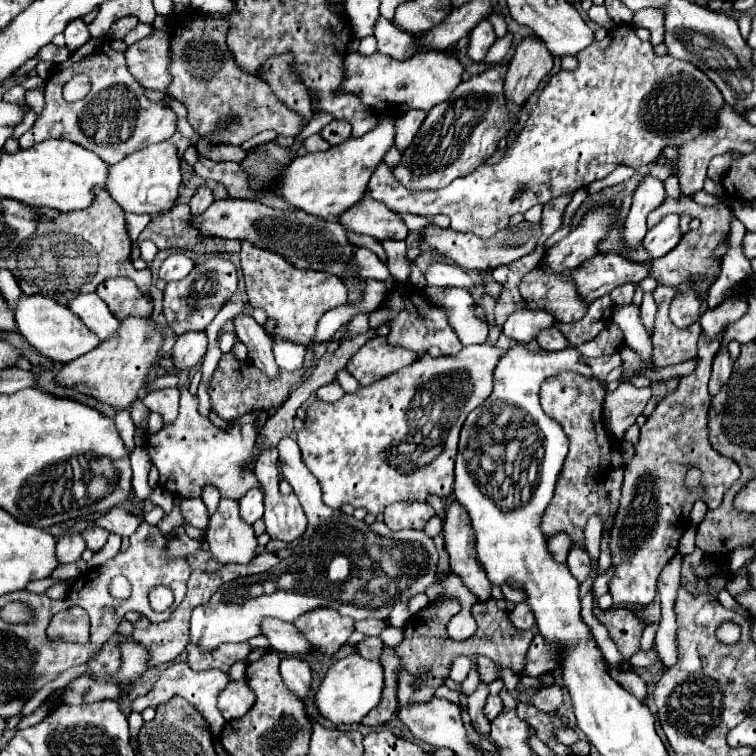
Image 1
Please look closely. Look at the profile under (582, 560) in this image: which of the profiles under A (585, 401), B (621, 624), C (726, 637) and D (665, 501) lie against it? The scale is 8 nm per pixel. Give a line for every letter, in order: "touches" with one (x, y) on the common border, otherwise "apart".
A: touches (577, 542)
B: apart
C: apart
D: apart

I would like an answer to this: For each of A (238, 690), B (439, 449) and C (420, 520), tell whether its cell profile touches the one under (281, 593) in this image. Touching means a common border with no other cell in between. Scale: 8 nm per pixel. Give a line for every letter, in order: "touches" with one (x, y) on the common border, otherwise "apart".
A: apart
B: touches (315, 478)
C: touches (407, 529)

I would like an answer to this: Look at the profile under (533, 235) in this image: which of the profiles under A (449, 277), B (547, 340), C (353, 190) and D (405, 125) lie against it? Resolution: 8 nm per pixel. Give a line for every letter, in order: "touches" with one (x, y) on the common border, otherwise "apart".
A: touches (457, 265)
B: apart
C: apart
D: apart

